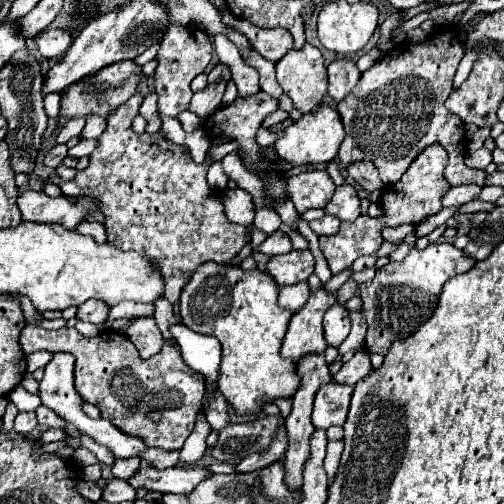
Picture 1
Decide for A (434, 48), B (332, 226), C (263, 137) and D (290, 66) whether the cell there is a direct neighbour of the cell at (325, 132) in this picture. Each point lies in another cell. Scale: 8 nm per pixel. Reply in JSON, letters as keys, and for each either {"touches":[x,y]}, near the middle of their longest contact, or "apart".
{"A":{"touches":[344,132]},"B":"apart","C":{"touches":[279,137]},"D":{"touches":[314,110]}}

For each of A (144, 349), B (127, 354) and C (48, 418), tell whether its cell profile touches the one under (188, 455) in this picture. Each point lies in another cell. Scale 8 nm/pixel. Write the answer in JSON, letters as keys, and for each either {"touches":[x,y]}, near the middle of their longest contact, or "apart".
{"A":"apart","B":{"touches":[189,435]},"C":"apart"}

